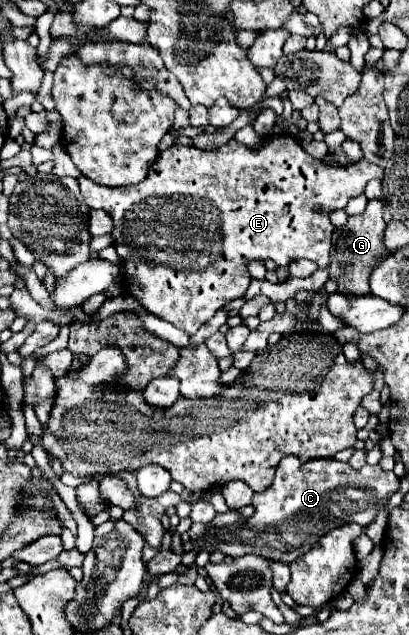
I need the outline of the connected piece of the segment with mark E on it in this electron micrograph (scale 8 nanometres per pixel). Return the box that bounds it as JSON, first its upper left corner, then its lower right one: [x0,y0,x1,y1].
[76,135,384,335]

